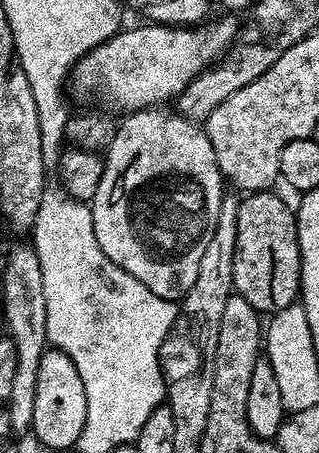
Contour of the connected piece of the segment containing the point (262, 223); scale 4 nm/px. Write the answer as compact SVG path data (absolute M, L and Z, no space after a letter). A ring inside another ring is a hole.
M251 191L239 202L237 211L237 247L233 255L234 292L243 297L261 315L274 315L296 304L299 292L299 240L295 226L296 210L291 209L275 191Z

